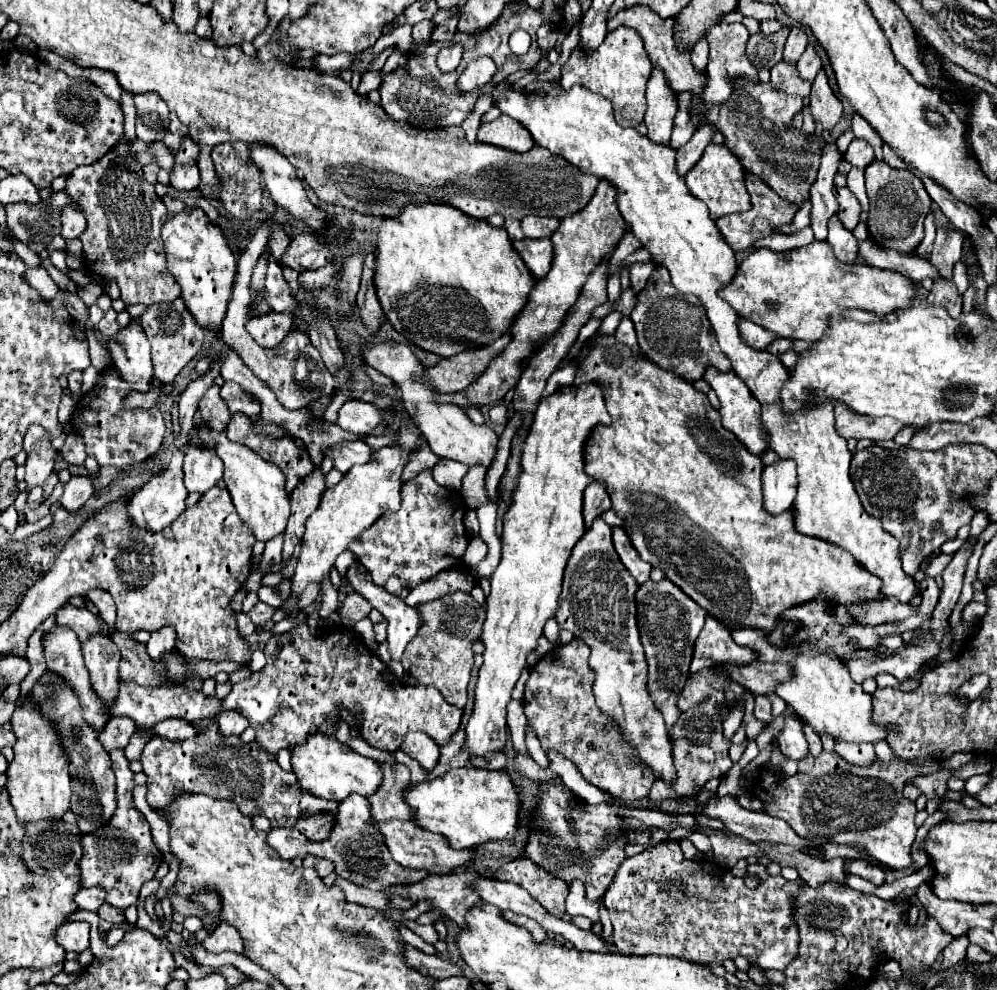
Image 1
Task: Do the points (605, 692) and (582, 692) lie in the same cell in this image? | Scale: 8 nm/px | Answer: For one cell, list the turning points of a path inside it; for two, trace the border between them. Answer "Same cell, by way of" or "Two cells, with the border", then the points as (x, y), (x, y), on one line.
Two cells, with the border (591, 653), (589, 665), (596, 675), (593, 685), (596, 707), (600, 709), (601, 713), (612, 719), (619, 730)

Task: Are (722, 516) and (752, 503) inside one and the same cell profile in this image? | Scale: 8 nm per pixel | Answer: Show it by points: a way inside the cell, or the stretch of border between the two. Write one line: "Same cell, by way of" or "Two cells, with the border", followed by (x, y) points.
Same cell, by way of (737, 511)

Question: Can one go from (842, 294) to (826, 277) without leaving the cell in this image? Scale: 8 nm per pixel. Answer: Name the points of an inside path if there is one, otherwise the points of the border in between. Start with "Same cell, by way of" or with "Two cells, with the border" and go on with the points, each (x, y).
Same cell, by way of (828, 286)

